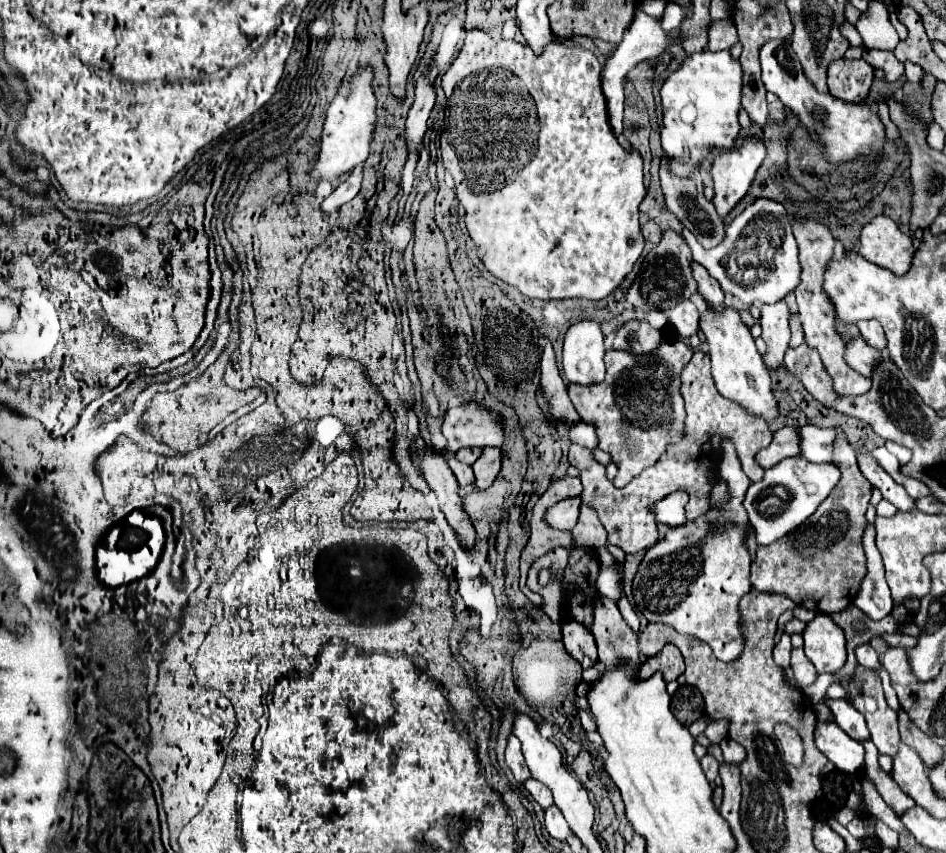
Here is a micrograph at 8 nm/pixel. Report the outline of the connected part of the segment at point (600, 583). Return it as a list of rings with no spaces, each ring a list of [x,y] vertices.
[[[617,564],[609,566],[607,570],[601,570],[599,572],[599,578],[597,578],[597,590],[611,598],[611,600],[617,600],[619,598],[619,576],[617,576]]]

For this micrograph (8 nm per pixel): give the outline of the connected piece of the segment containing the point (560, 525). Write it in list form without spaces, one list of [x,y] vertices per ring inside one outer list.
[[[571,498],[565,502],[557,502],[545,512],[545,522],[555,530],[571,530],[577,524],[581,498]]]

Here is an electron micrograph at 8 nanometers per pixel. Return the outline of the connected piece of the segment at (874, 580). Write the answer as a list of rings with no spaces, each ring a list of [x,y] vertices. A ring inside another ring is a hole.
[[[867,524],[863,532],[863,548],[867,554],[867,576],[863,578],[853,604],[865,612],[871,620],[883,620],[893,610],[893,600],[885,582],[885,570],[881,564],[881,554],[875,546],[875,528]]]

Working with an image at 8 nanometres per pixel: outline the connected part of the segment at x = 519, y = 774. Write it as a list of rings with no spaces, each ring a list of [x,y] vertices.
[[[509,736],[509,740],[507,740],[505,762],[507,762],[507,766],[511,768],[511,772],[513,772],[513,776],[515,776],[517,782],[523,782],[523,780],[527,780],[527,778],[531,776],[531,774],[529,774],[529,768],[527,768],[527,764],[525,764],[525,760],[523,760],[521,744],[519,744],[519,740],[517,740],[515,736]]]

